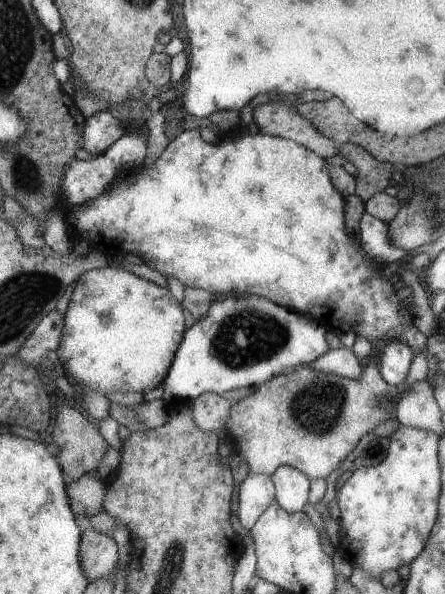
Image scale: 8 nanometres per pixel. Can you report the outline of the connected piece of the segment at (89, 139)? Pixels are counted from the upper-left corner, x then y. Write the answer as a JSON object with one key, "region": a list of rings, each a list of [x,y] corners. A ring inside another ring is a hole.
{"region":[[[109,110],[86,118],[83,132],[84,147],[95,157],[101,155],[114,141],[125,134],[120,121]]]}

